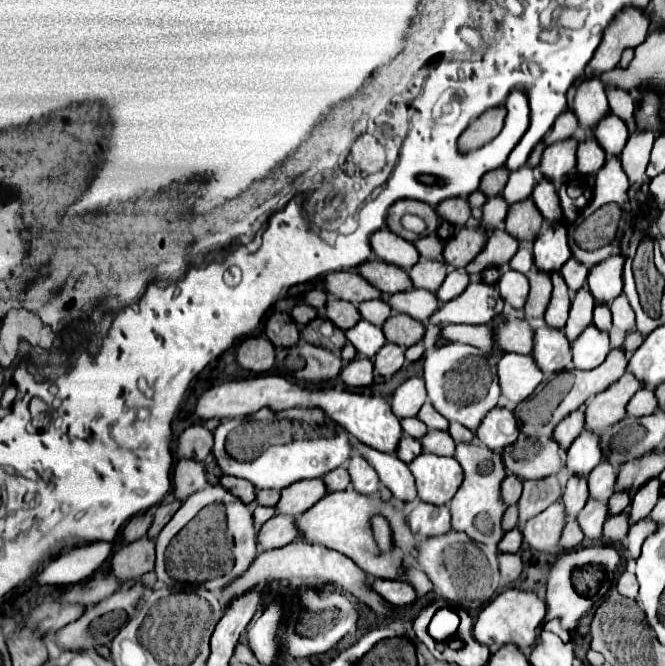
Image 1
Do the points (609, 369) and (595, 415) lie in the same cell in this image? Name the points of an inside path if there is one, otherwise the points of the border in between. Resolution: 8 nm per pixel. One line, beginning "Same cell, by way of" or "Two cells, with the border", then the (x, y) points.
Two cells, with the border (585, 406), (596, 394), (601, 394), (606, 388), (612, 386), (614, 382), (618, 382), (627, 371)

